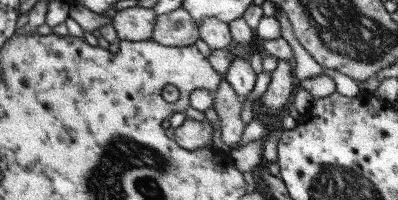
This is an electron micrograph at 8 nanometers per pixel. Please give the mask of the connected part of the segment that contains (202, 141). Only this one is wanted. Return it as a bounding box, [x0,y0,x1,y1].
[174,119,214,151]

